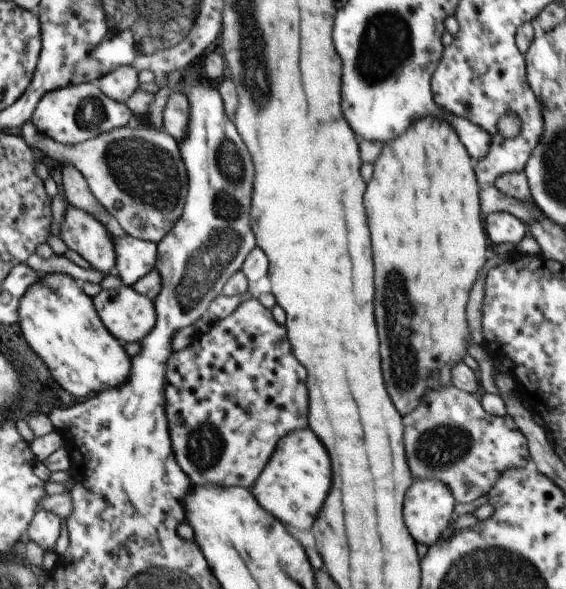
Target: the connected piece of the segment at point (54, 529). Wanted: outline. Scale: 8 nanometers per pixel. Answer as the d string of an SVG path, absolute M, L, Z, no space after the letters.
M38 510L28 526L26 535L44 551L54 552L61 529L62 522L57 515Z

